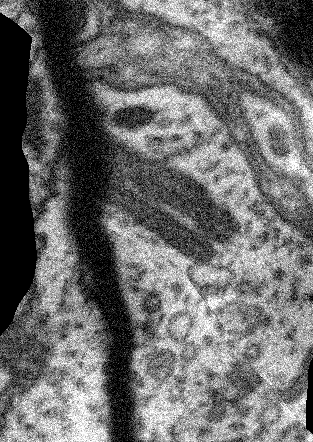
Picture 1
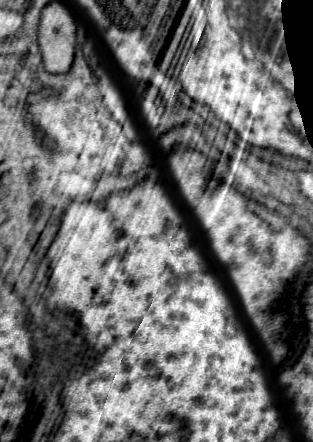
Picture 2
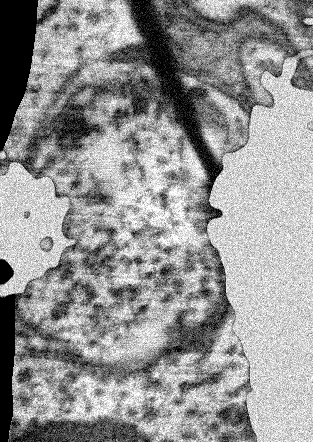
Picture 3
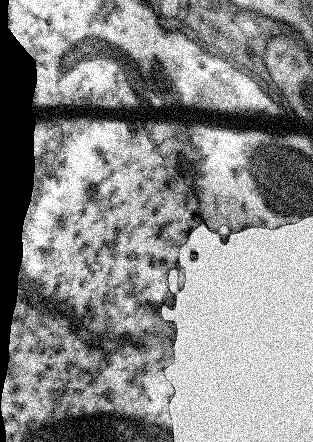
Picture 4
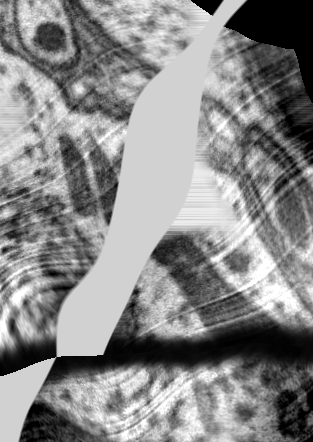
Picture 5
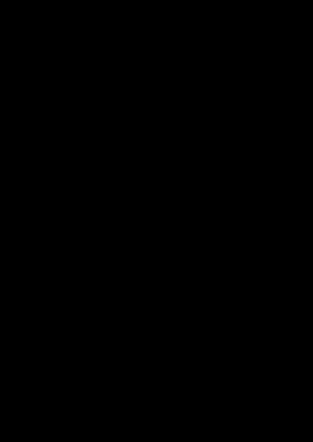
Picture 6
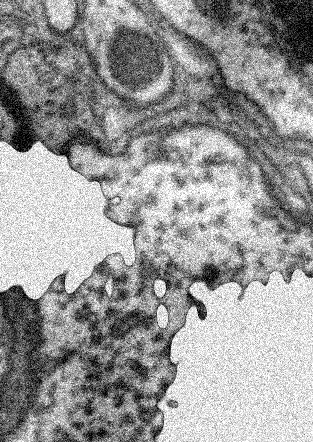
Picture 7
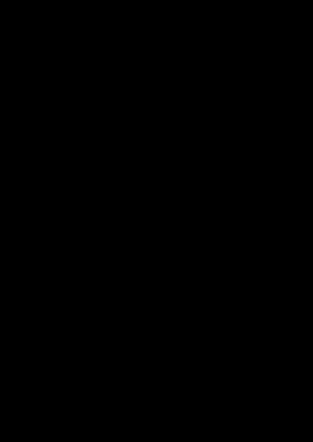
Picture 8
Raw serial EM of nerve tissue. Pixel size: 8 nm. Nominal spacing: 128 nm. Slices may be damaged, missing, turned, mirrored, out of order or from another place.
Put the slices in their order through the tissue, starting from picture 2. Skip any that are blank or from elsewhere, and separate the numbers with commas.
2, 7, 1, 5, 4, 3

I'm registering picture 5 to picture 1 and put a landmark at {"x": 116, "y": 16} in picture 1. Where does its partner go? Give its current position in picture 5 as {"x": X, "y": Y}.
{"x": 103, "y": 56}

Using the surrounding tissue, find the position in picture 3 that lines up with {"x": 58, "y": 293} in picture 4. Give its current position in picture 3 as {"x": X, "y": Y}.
{"x": 53, "y": 300}

